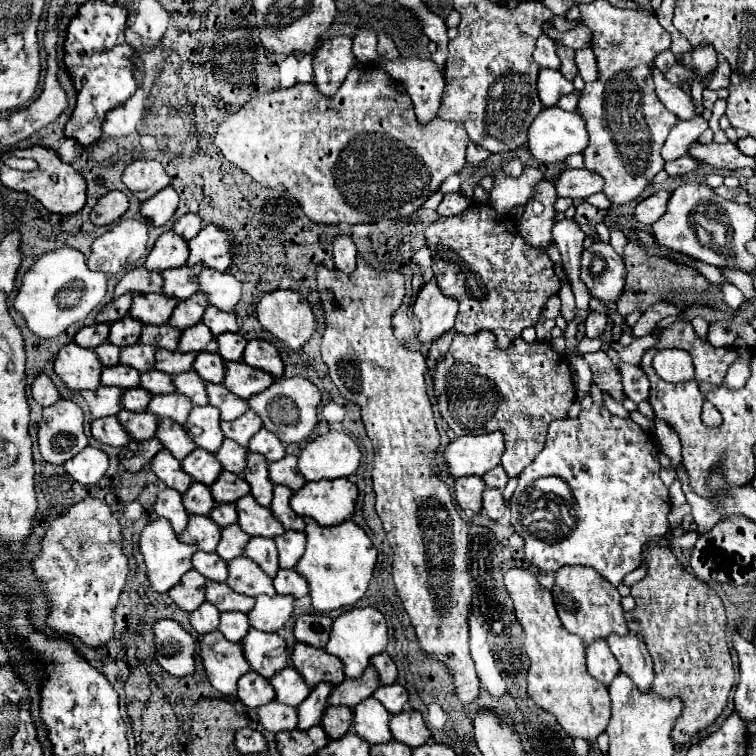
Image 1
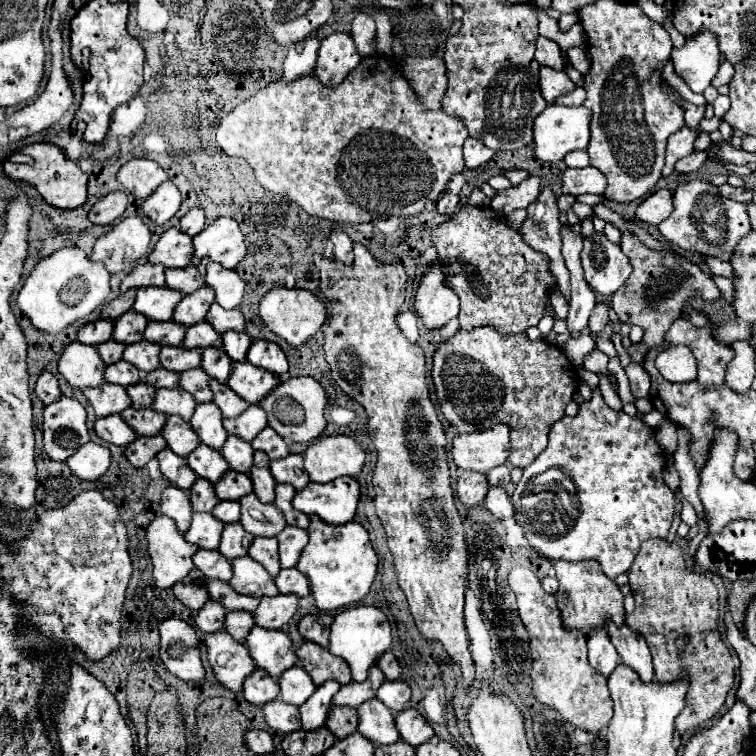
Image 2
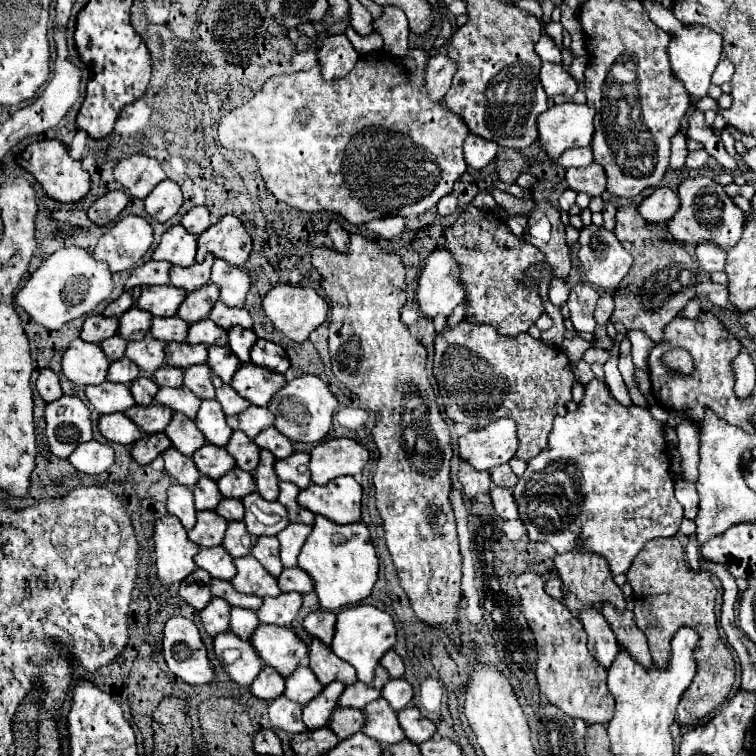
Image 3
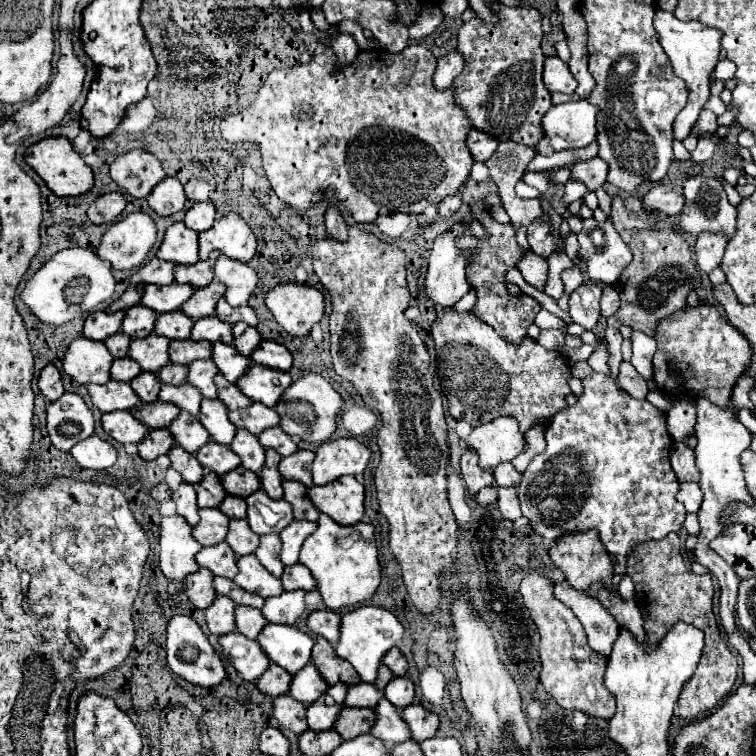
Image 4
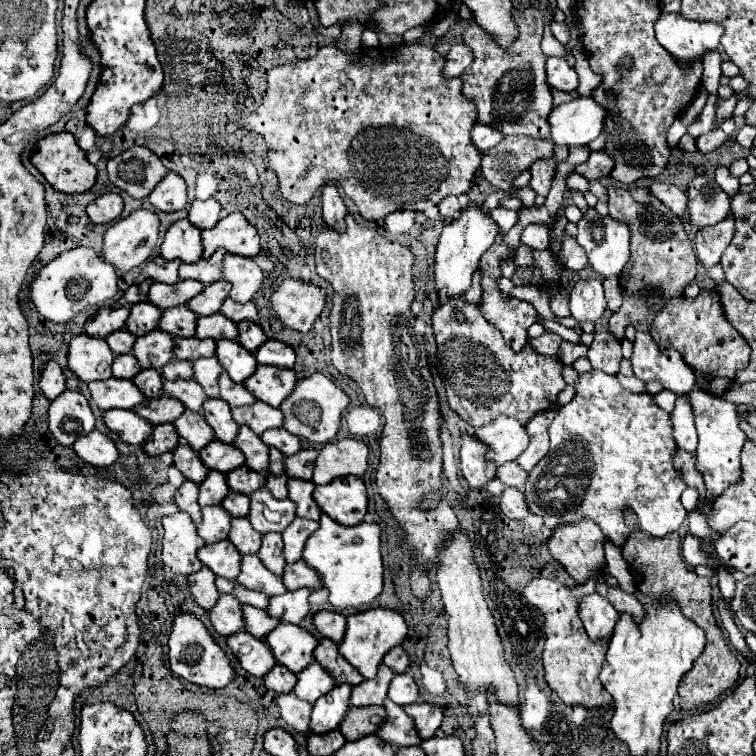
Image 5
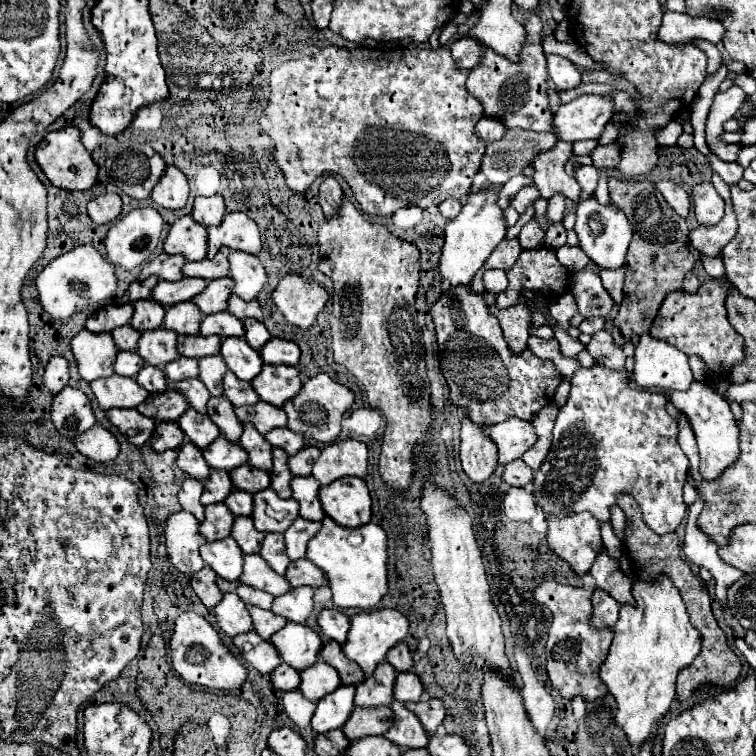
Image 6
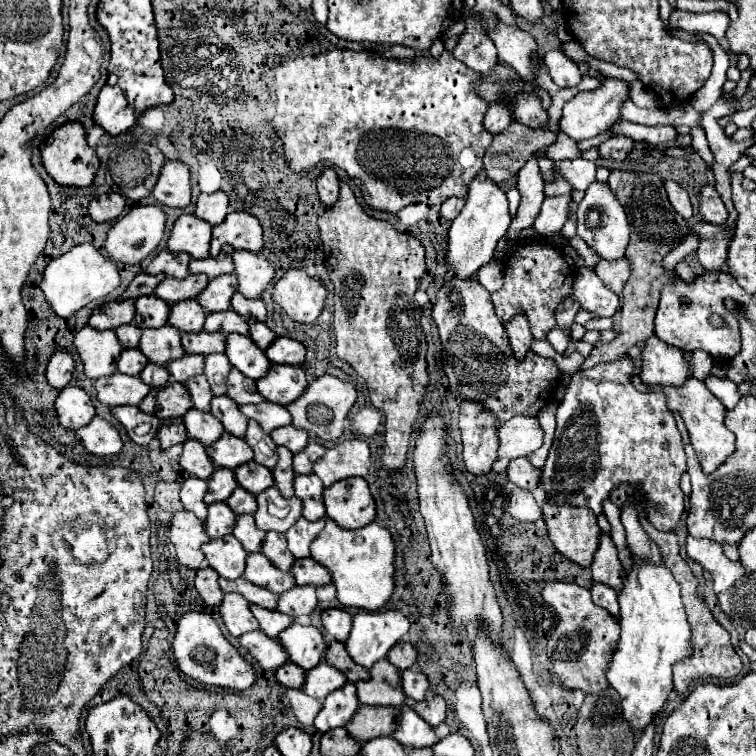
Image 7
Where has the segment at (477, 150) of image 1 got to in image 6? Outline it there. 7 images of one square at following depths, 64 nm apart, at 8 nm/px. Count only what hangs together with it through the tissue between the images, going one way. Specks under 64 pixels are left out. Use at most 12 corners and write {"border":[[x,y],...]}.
{"border":[[484,116],[476,124],[476,134],[484,142],[502,138],[504,122]]}

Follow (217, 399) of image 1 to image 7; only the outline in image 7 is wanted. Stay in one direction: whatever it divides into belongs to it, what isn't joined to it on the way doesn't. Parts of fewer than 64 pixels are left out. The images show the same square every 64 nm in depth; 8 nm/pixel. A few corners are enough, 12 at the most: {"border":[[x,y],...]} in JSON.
{"border":[[236,368],[228,374],[228,396],[238,404],[256,404],[256,380]]}

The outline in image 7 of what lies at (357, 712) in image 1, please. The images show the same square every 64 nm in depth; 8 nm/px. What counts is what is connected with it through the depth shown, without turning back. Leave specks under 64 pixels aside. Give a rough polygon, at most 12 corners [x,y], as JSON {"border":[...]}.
{"border":[[406,704],[392,736],[410,748],[432,746],[434,728]]}

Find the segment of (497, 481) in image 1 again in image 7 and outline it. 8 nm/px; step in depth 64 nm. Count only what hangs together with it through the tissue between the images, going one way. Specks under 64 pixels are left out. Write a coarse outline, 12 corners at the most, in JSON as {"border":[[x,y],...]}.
{"border":[[528,458],[508,464],[508,480],[524,490],[540,482],[540,468]]}

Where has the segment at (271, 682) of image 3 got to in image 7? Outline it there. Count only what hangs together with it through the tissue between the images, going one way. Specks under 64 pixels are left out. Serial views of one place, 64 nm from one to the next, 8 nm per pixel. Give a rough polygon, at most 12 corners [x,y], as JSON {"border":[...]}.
{"border":[[288,662],[276,670],[286,688],[302,688],[306,672]]}

